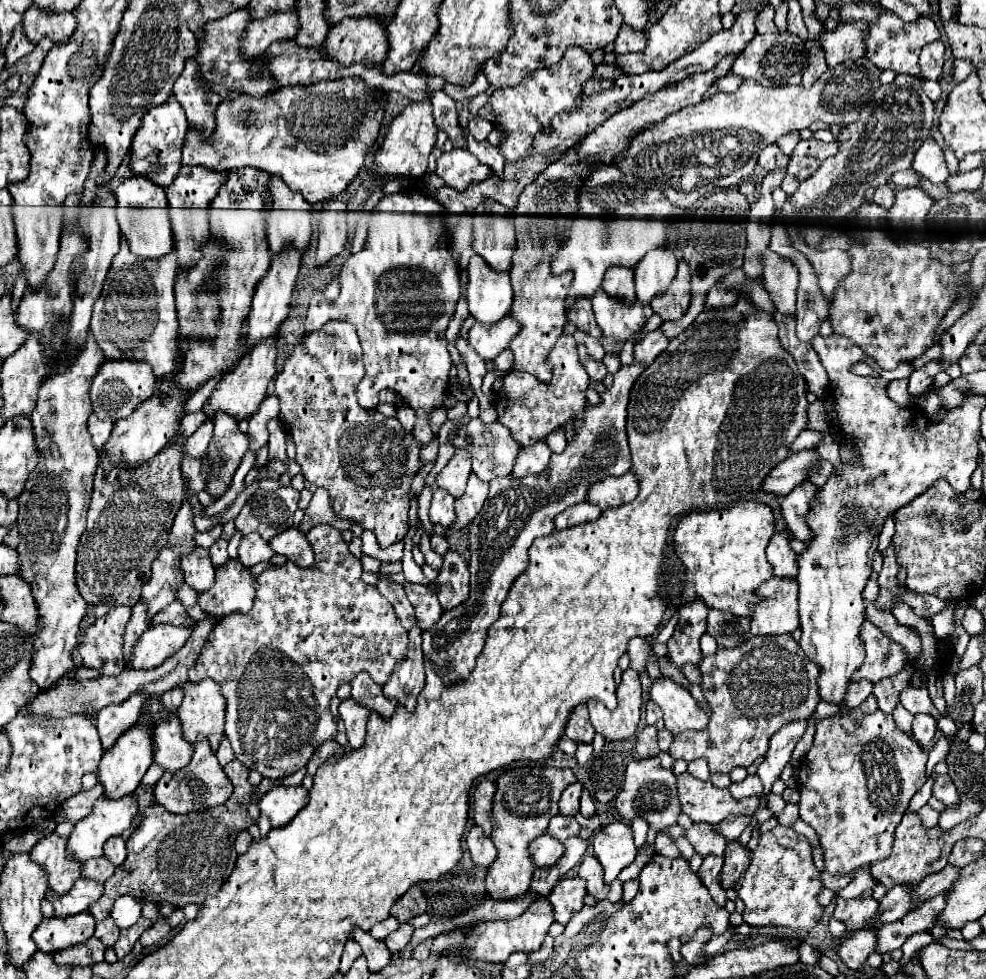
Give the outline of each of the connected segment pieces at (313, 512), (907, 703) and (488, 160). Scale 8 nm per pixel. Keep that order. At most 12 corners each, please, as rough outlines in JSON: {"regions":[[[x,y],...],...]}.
{"regions":[[[318,488],[304,510],[300,532],[320,522],[350,530],[348,520],[336,518],[328,492]],[[908,686],[900,702],[912,714],[932,714],[940,712],[932,704],[928,690]],[[470,134],[468,152],[502,178],[504,156],[490,142],[478,142]]]}

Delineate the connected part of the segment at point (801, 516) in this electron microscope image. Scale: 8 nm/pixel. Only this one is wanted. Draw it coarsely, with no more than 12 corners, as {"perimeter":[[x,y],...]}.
{"perimeter":[[802,482],[778,498],[782,518],[802,542],[812,540],[806,524],[814,484]]}

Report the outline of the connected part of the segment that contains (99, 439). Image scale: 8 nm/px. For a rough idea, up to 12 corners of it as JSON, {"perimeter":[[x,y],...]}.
{"perimeter":[[88,418],[88,432],[96,450],[104,446],[112,432],[112,420]]}

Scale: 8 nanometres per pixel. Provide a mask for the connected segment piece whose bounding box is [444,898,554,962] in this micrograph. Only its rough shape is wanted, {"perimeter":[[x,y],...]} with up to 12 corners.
{"perimeter":[[548,898],[514,920],[472,926],[444,950],[484,962],[536,952],[554,922]]}

